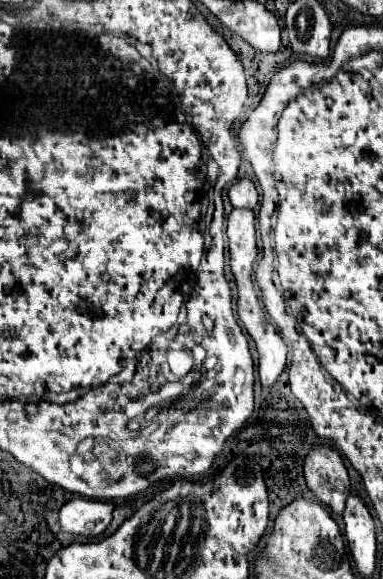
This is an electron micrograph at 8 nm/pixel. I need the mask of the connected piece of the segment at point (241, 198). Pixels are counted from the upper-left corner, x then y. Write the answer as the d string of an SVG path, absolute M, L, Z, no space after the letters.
M249 177L237 179L231 187L229 187L229 201L233 207L241 207L241 209L255 209L259 203L259 193L255 189L255 183Z

